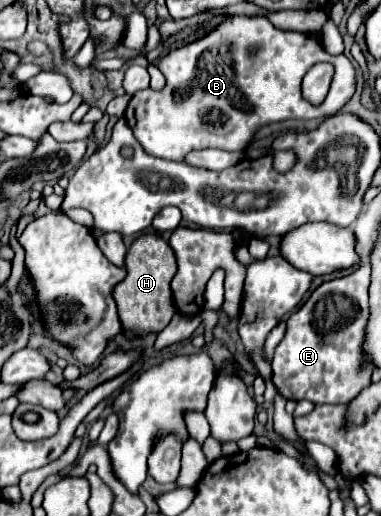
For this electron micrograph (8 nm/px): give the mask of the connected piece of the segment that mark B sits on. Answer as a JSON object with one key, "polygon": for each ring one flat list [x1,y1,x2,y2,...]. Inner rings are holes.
{"polygon":[[228,16,226,22,222,22,220,26,216,26,216,28,214,28,212,32,208,32,204,38,200,38,200,40,196,40,196,42,192,42,192,44,186,44,186,46,182,46,182,48,170,50,166,56,162,56,162,58,158,60,158,68,160,68,160,72,164,72,164,76,166,76,166,88,164,88,162,92,154,92,154,90,150,90,150,88,136,92,136,94,132,96,132,100,130,100,130,104,128,104,124,116,125,119,128,120,128,126,132,132,134,132,134,136,138,138,138,142,140,142,150,154,154,154,154,156,158,156,158,158,166,158,166,160,176,160,176,162,184,160,184,156,186,156,188,152,192,152,192,150,202,150,202,148,222,148,222,150,230,150,230,152,232,152,232,150,244,152,244,150,248,148,250,140,254,138,254,134,256,134,264,124,274,124,274,122,278,122,278,120,290,120,290,118,312,120,312,118,320,118,320,116,332,116,332,114,336,114,336,112,350,100,350,96,354,94,354,68,352,68,352,64,350,64,350,60,348,60,346,56,330,56,330,54,322,48,320,40,314,38,312,34,300,34,300,32,278,30,276,26,272,26,272,24,270,24,266,18,262,18,262,16],[252,46,256,48,254,54,250,54,250,48,252,48],[318,62,330,62,330,64,334,66,334,76,332,76,330,92,328,92,328,96,324,98,324,102,322,102,320,106,312,106,308,100,302,98,302,94,300,94,300,82,302,82,302,76,308,72,308,68,312,68,312,66,318,64]]}

